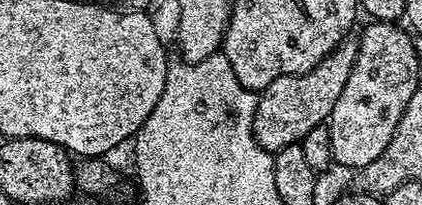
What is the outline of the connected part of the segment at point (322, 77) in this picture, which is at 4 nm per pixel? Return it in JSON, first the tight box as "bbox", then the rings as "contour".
{"bbox":[253,37,359,152],"contour":[[[348,37],[328,53],[313,69],[300,75],[282,75],[258,96],[259,104],[253,117],[255,140],[269,152],[277,152],[294,143],[302,144],[309,129],[324,126],[337,105],[337,97],[345,90],[345,81],[353,73],[353,61],[357,61],[359,40]]]}

